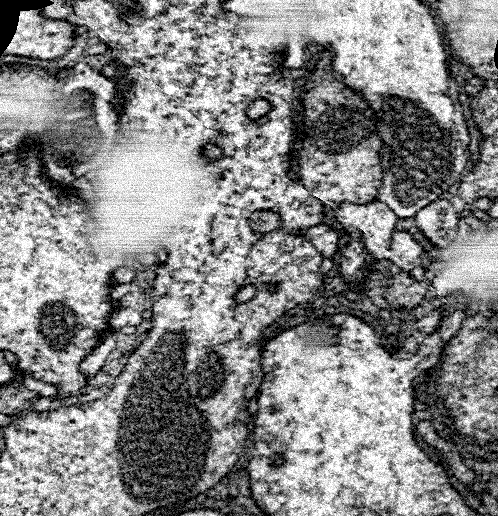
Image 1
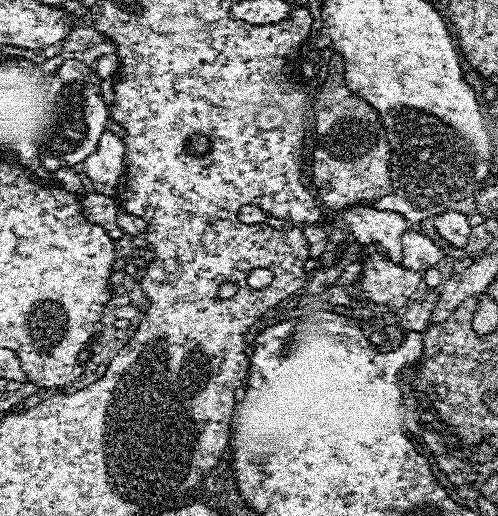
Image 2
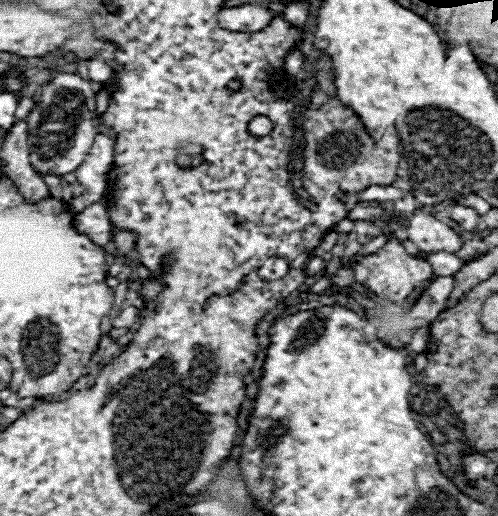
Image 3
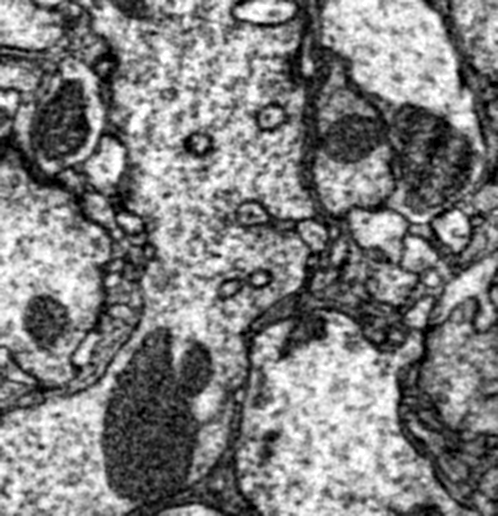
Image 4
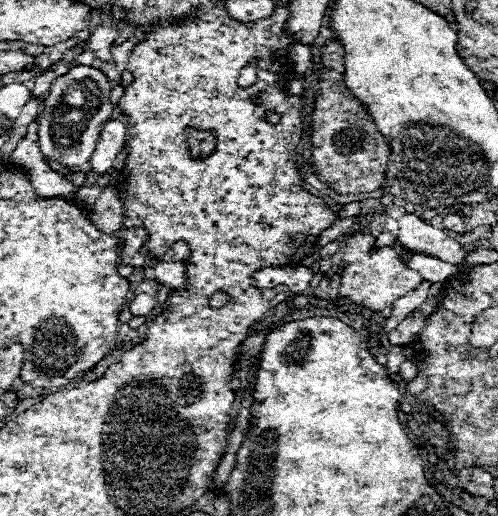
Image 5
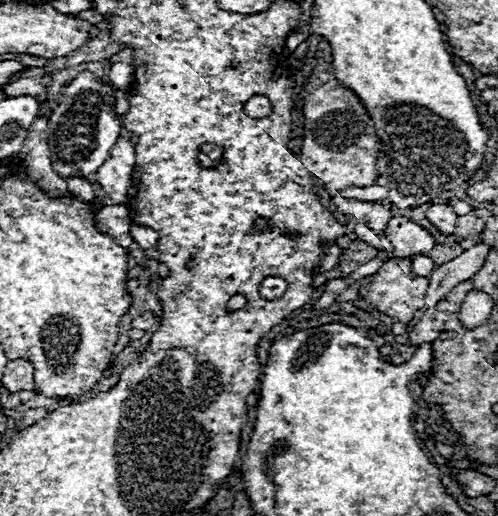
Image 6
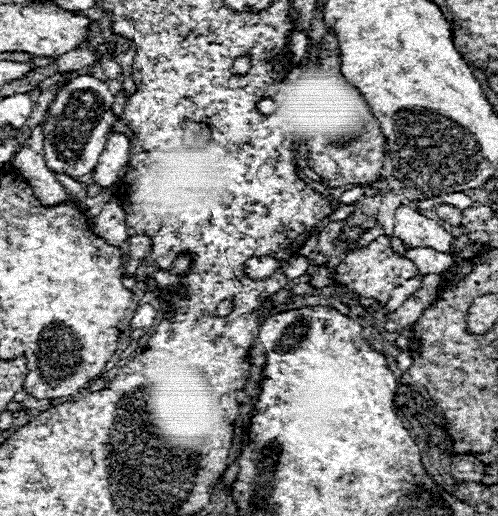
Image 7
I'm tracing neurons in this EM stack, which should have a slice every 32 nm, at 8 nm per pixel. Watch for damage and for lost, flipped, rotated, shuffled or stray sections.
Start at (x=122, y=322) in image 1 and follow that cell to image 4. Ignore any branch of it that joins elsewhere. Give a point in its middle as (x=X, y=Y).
(x=118, y=311)

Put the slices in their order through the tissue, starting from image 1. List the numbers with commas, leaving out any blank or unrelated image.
1, 4, 2, 6, 3, 7, 5

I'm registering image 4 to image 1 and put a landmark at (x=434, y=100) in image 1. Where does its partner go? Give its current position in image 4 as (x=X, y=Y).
(x=447, y=108)

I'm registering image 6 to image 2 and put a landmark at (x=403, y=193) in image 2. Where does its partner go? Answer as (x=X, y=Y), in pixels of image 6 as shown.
(x=391, y=183)

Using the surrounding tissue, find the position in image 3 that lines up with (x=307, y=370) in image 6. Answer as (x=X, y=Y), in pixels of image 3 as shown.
(x=305, y=351)

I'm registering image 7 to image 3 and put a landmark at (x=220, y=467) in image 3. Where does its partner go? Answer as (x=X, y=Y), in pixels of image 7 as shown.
(x=215, y=486)

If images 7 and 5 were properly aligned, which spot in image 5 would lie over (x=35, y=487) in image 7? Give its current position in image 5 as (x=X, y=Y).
(x=30, y=477)

